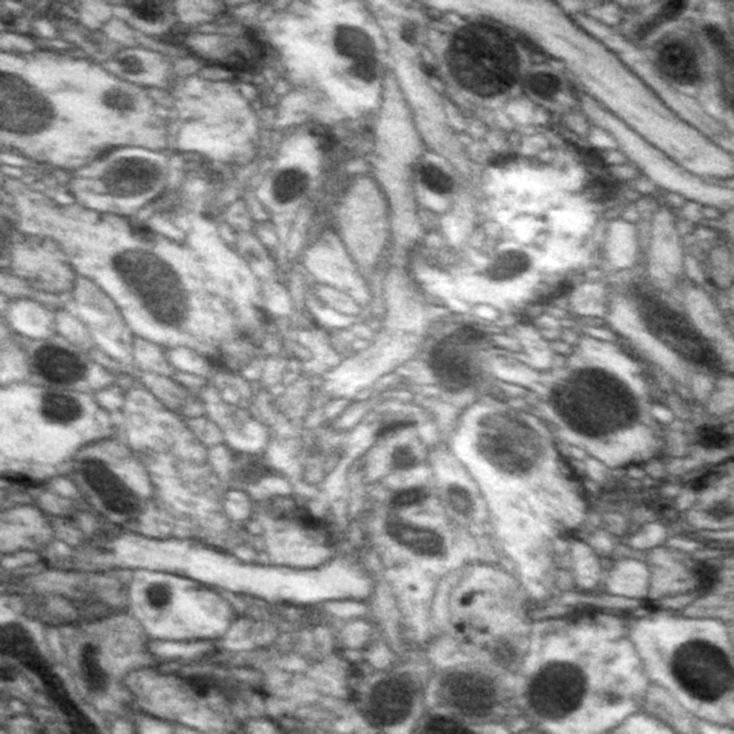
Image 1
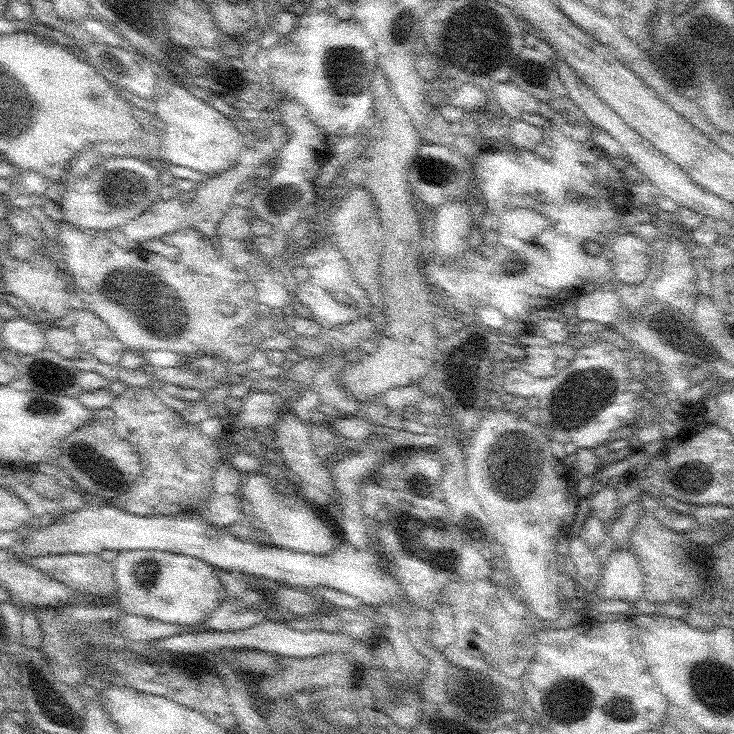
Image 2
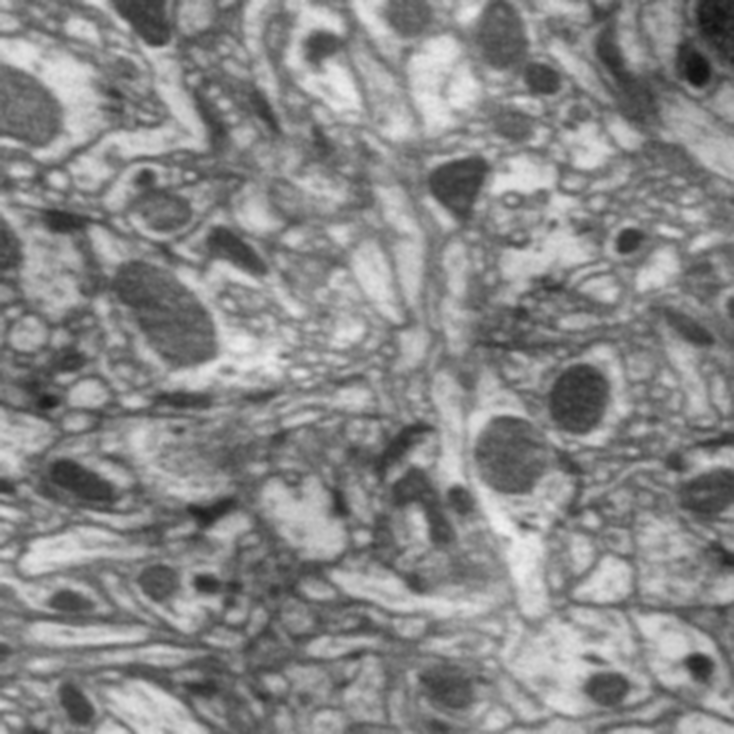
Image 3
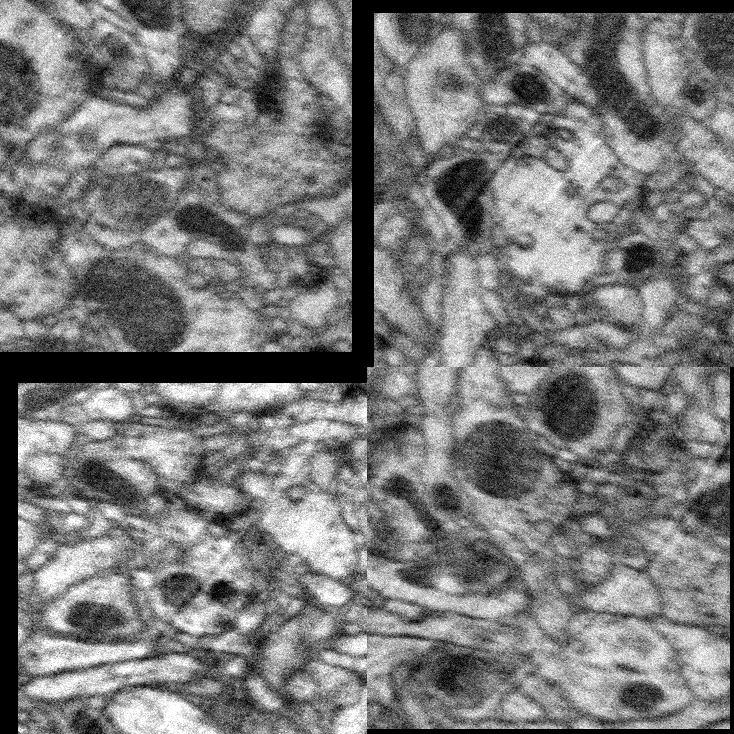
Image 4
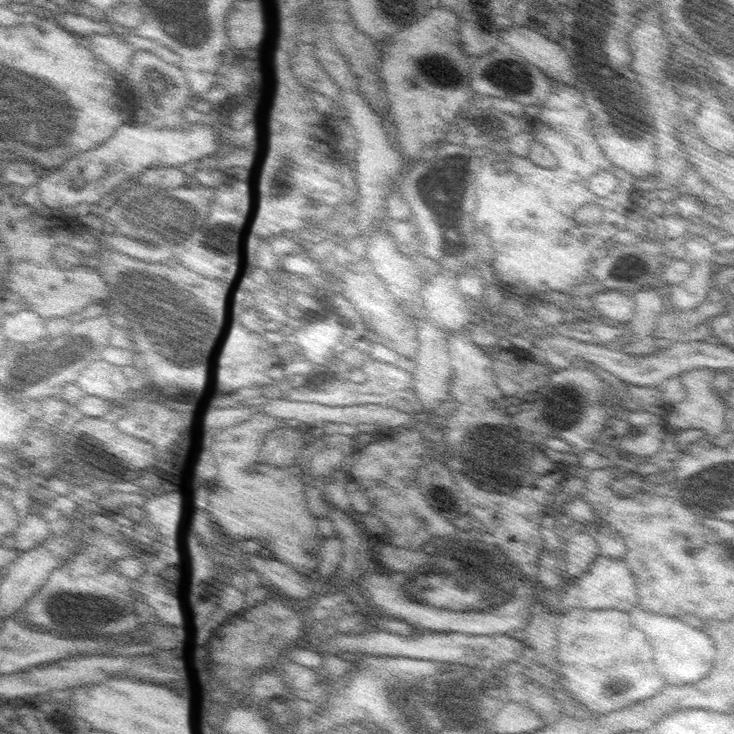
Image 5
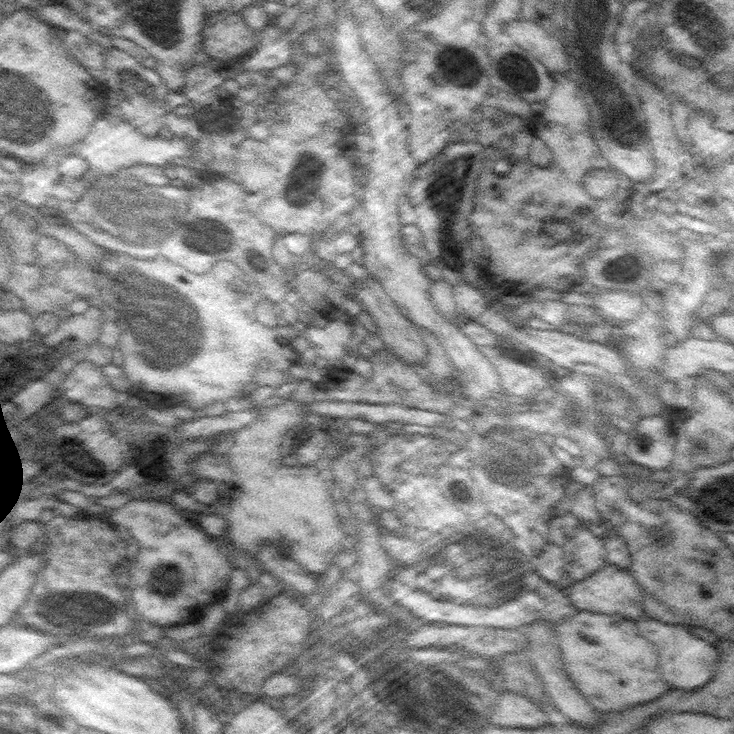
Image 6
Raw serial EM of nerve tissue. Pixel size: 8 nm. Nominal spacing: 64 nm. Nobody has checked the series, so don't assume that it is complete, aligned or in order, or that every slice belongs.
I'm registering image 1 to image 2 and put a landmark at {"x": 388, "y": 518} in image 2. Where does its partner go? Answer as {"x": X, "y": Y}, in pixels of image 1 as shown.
{"x": 372, "y": 504}

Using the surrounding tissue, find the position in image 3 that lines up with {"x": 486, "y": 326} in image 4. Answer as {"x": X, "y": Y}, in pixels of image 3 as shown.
{"x": 479, "y": 320}

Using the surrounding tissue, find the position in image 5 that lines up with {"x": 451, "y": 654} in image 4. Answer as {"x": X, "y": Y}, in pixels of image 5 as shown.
{"x": 450, "y": 675}

